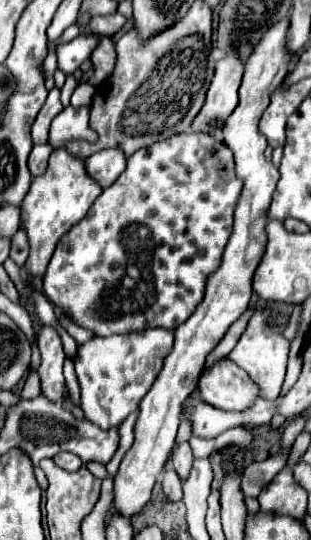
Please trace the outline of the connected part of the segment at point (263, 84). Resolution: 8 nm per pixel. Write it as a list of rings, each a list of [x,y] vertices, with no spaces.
[[[281,19],[271,29],[267,29],[267,35],[263,35],[263,41],[255,45],[255,51],[251,51],[251,59],[247,59],[245,63],[245,75],[239,87],[239,105],[229,115],[223,127],[223,141],[233,151],[237,175],[245,183],[239,195],[239,203],[235,207],[233,231],[223,251],[219,269],[205,283],[203,301],[193,311],[193,315],[175,329],[173,351],[167,355],[163,369],[159,377],[155,379],[151,391],[139,403],[141,411],[135,425],[135,443],[127,451],[125,459],[121,461],[119,473],[115,475],[115,501],[109,511],[109,517],[115,511],[123,513],[125,517],[133,517],[151,499],[151,489],[155,485],[155,479],[163,471],[175,445],[177,427],[181,423],[179,417],[181,417],[183,401],[191,397],[193,391],[197,389],[197,381],[203,371],[205,357],[215,349],[215,345],[223,339],[231,323],[235,323],[249,305],[249,299],[253,293],[251,289],[253,273],[265,253],[265,243],[267,243],[267,235],[265,235],[267,207],[271,203],[271,195],[279,181],[277,167],[263,157],[267,139],[259,131],[259,119],[271,101],[269,99],[271,93],[277,89],[277,85],[283,83],[285,75],[289,73],[289,65],[293,63],[293,51],[289,51],[287,47],[287,29],[289,29],[287,19]]]

